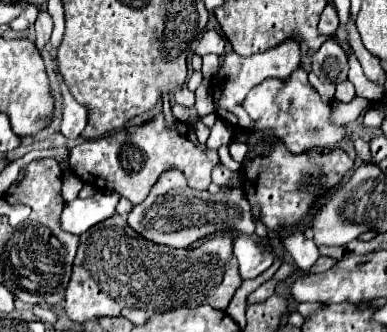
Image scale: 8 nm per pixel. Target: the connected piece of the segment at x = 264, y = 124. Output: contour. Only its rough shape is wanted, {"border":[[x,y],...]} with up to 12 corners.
{"border":[[302,66],[254,86],[256,130],[294,154],[344,138]]}

